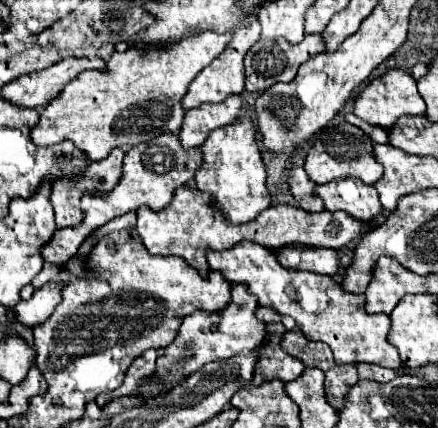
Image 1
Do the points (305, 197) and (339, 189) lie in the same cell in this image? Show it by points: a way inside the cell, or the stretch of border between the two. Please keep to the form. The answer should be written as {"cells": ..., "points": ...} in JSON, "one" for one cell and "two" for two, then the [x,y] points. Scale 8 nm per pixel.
{"cells":"two","points":[[317,185],[316,193],[325,202],[325,211]]}

